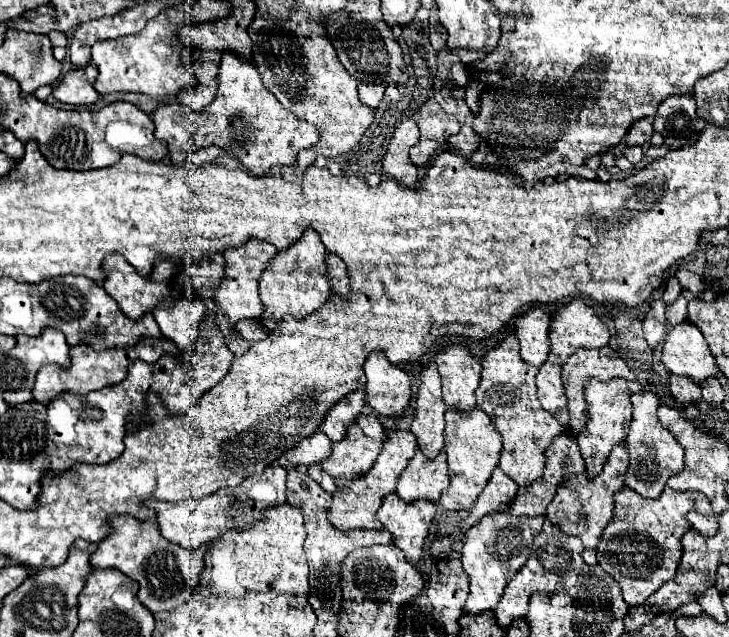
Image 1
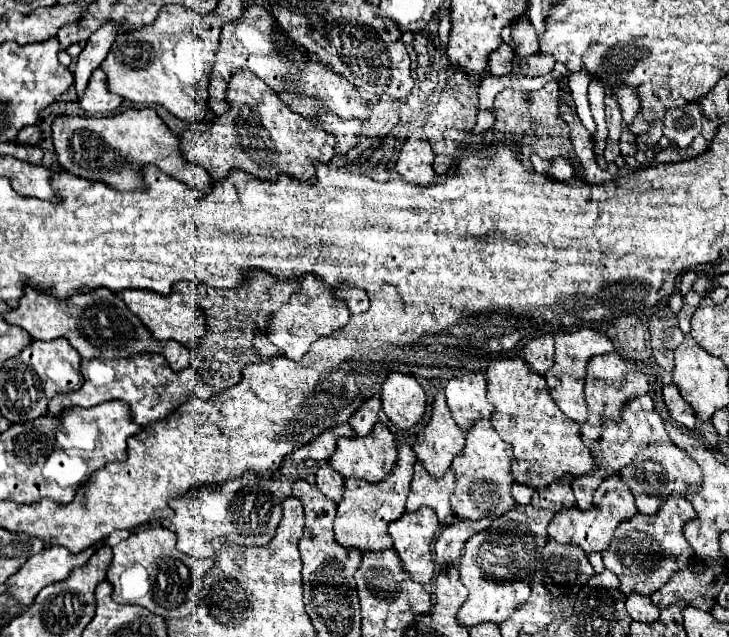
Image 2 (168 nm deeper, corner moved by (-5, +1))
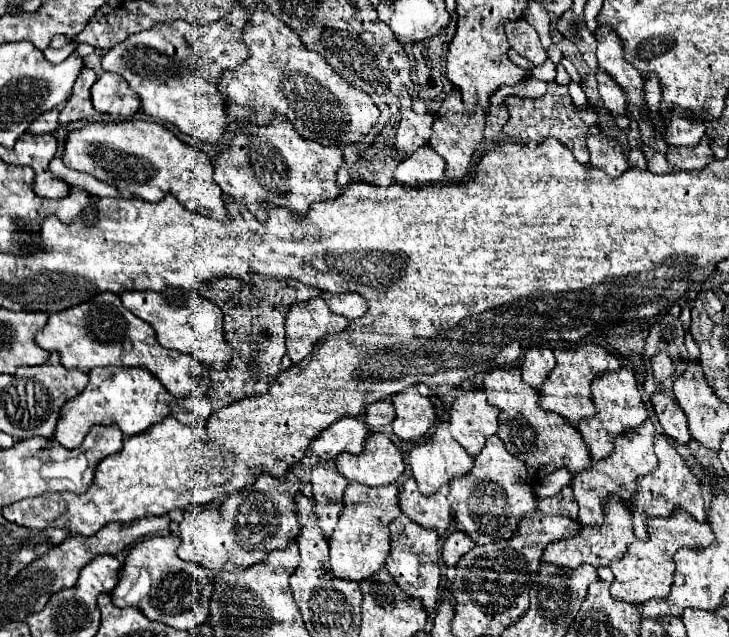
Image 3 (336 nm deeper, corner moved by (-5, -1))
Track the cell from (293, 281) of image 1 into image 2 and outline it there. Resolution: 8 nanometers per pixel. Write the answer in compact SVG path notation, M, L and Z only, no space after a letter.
M308 276L304 286L292 294L292 300L288 306L284 306L284 316L280 314L274 318L268 326L268 340L280 348L280 352L290 360L300 360L310 344L322 336L330 336L334 330L344 328L350 320L348 306L334 298L332 290L328 290L318 278Z

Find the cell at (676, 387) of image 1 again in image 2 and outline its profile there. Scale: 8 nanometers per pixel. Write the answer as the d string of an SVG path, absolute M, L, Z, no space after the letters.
M668 384L662 388L662 398L664 398L664 404L670 412L670 416L682 426L682 428L688 428L688 430L694 430L696 426L696 416L690 408L690 404L686 400L682 400L680 392L676 386Z

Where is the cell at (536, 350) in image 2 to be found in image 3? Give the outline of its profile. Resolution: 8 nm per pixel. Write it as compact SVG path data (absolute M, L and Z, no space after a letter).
M530 348L522 362L522 380L528 382L532 388L540 388L554 366L556 359L550 348Z

